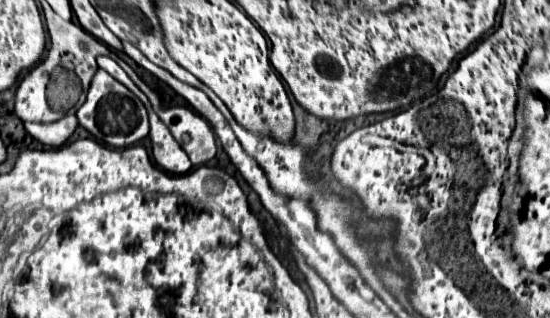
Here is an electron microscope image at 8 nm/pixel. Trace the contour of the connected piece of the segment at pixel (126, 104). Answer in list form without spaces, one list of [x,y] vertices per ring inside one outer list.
[[[104,69],[96,71],[88,97],[86,97],[86,103],[78,109],[76,115],[78,115],[80,125],[84,129],[88,129],[96,141],[110,145],[110,147],[128,147],[128,145],[144,139],[150,131],[148,113],[146,113],[146,107],[142,105],[142,101],[130,89],[126,89],[122,83],[118,83],[114,77],[110,77]]]

